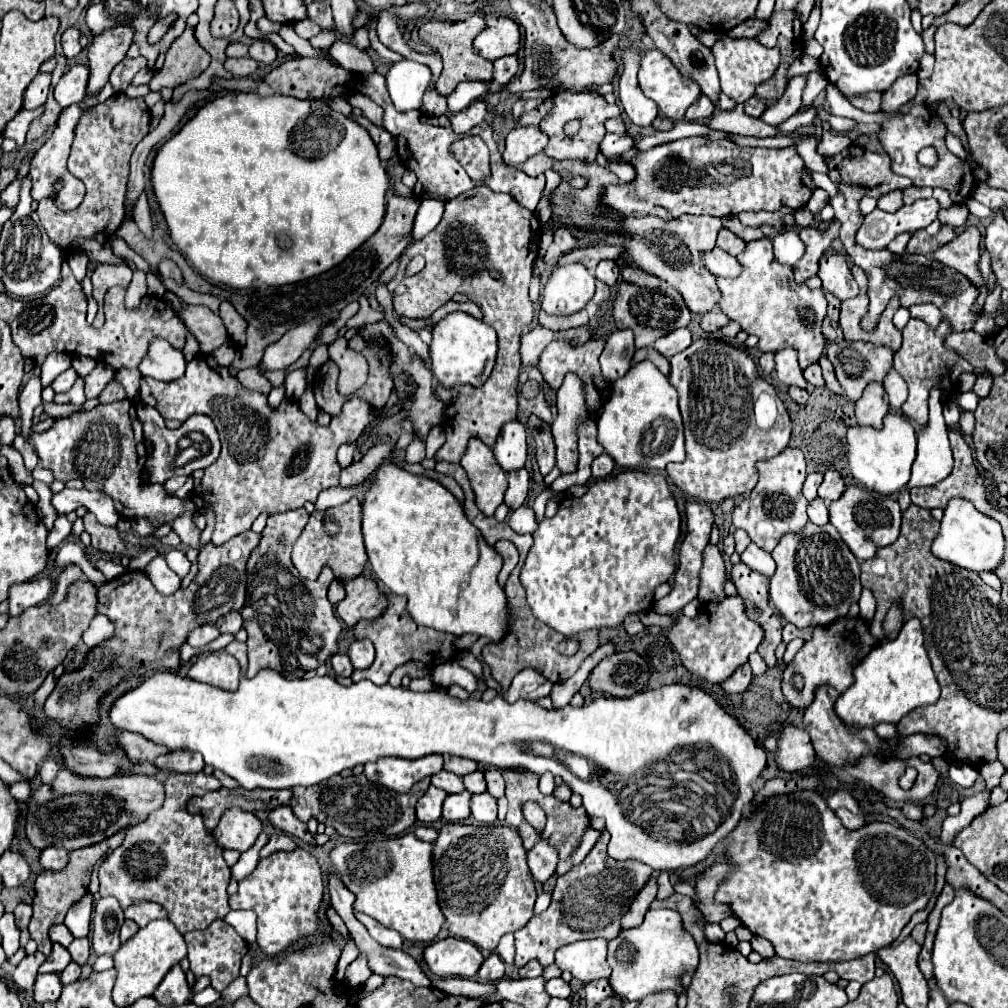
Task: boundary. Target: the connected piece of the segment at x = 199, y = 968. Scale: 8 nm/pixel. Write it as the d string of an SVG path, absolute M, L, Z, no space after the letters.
M215 920L211 926L207 926L205 930L193 930L185 934L187 940L187 948L189 948L189 962L191 962L191 972L199 978L199 976L209 976L211 978L211 986L221 992L225 990L237 976L239 976L239 968L241 968L241 958L247 952L247 942L235 932L233 926L229 926L225 920Z

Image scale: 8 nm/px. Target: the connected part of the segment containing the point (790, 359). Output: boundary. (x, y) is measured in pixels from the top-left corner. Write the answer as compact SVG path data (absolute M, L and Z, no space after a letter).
M785 348L785 350L779 350L775 354L775 368L777 368L777 378L787 384L787 386L807 386L805 378L803 378L803 372L797 364L797 356L795 356L795 350L791 348Z

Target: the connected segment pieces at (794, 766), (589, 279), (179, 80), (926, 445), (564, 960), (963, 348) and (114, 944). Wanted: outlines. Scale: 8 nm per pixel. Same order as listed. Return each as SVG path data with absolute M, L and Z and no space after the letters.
M787 726L781 732L777 748L777 764L785 772L799 772L801 766L815 766L817 752L805 730Z
M583 264L559 266L543 288L541 308L547 314L575 314L593 298L595 276Z
M185 28L185 32L173 40L167 50L167 58L161 70L155 70L155 76L149 82L151 90L161 90L163 86L175 88L195 76L199 76L209 66L211 56L201 48L201 44L193 36L193 28Z
M931 390L929 424L917 434L917 460L913 464L907 488L931 486L941 482L953 470L953 452L947 438L947 424L943 420L941 390Z
M581 940L559 948L555 966L571 972L579 980L601 980L611 972L607 964L605 940Z
M973 330L955 332L955 334L947 336L945 344L949 348L953 348L955 352L959 352L963 358L967 358L973 366L987 368L993 376L1005 372L1005 364L995 356L995 348L987 346L985 340Z
M99 898L91 920L91 946L97 954L115 954L121 948L119 928L123 926L123 910L115 898Z

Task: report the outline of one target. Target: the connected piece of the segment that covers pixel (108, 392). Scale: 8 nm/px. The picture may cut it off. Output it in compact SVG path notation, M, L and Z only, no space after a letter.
M114 378L99 396L98 400L101 404L108 404L114 401L125 400L125 398L127 398L127 394L125 394L123 386L121 386L121 384L117 384L116 381L117 380Z

